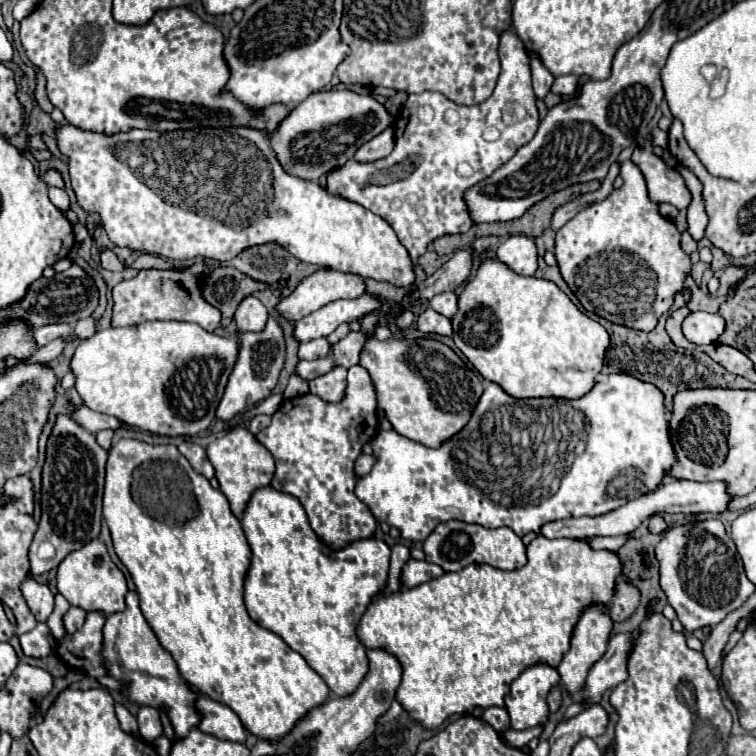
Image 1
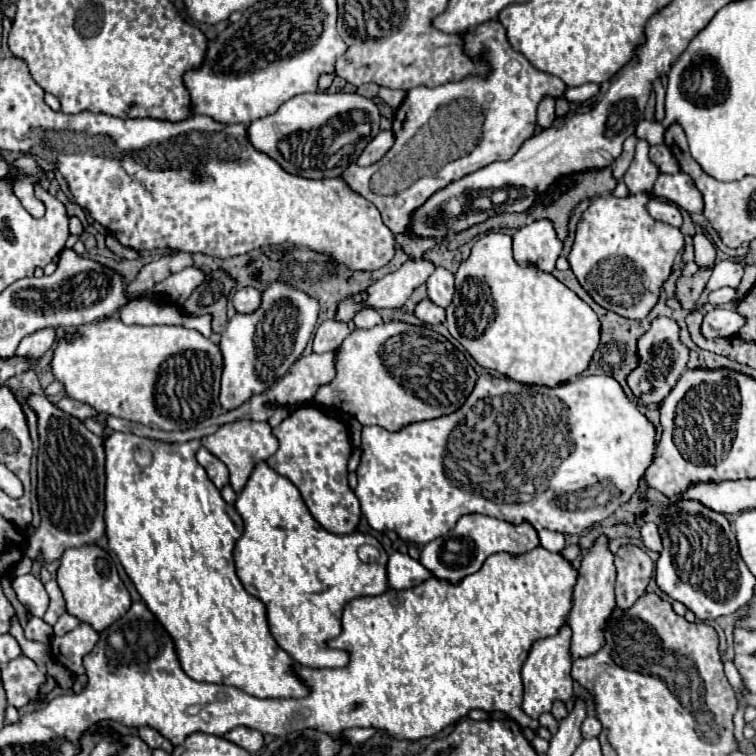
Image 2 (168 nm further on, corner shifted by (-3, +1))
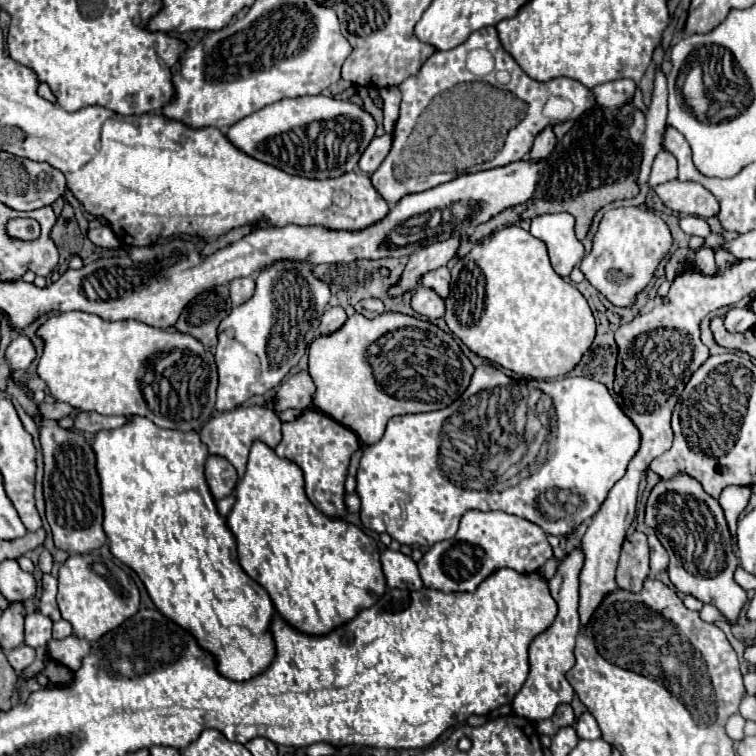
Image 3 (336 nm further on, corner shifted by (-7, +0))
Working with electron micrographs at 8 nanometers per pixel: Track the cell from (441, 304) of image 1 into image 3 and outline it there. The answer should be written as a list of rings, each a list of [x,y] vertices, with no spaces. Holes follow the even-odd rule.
[[[444,266],[434,272],[428,272],[422,278],[422,286],[432,288],[434,292],[438,292],[438,296],[442,296],[442,300],[446,300],[446,296],[450,294],[450,270]]]

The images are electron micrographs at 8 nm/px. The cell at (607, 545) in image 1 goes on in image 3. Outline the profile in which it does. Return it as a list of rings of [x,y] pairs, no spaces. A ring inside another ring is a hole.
[[[468,510],[454,538],[434,544],[418,562],[424,586],[440,592],[474,592],[478,584],[498,568],[512,568],[518,572],[532,572],[544,566],[554,556],[546,540],[546,532],[538,524],[510,516],[506,512]]]

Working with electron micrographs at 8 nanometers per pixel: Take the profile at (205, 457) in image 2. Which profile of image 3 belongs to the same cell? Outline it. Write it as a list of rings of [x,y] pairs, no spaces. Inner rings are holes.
[[[208,456],[206,480],[208,480],[210,492],[216,500],[234,494],[234,488],[238,484],[238,476],[236,476],[234,466],[222,456]]]

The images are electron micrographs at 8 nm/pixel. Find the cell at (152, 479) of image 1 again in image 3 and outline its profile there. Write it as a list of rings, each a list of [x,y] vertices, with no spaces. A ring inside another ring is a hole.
[[[132,416],[130,422],[122,428],[116,430],[102,430],[96,434],[96,438],[92,440],[92,448],[96,452],[96,468],[100,474],[100,486],[102,486],[102,506],[104,506],[104,532],[108,536],[108,544],[110,544],[110,552],[126,566],[130,566],[140,580],[144,582],[152,602],[156,604],[156,608],[168,616],[170,620],[174,620],[178,626],[186,628],[196,640],[200,648],[206,648],[206,652],[210,652],[214,656],[214,660],[218,660],[218,672],[222,672],[222,676],[226,676],[228,680],[250,680],[250,676],[258,676],[258,672],[266,672],[266,668],[270,668],[270,660],[274,660],[274,640],[270,640],[270,616],[276,616],[274,604],[268,596],[268,592],[256,584],[238,564],[238,556],[236,556],[236,538],[230,532],[226,518],[220,516],[218,508],[216,508],[216,500],[210,494],[210,488],[206,484],[204,478],[204,462],[208,458],[208,450],[206,446],[200,442],[196,432],[178,432],[178,430],[162,430],[158,426],[154,426],[150,420],[140,418],[140,416]]]

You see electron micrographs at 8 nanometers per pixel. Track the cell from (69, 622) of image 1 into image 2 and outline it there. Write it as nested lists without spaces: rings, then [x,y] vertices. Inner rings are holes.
[[[64,613],[64,615],[56,621],[56,625],[54,625],[54,635],[66,635],[68,631],[72,631],[72,629],[78,627],[78,625],[80,625],[78,619],[74,619],[72,615]]]

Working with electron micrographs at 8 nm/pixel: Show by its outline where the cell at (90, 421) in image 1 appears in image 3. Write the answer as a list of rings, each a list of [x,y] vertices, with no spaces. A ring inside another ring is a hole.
[[[52,402],[52,404],[40,404],[40,412],[44,418],[52,418],[52,420],[60,420],[64,416],[70,416],[74,412],[74,408],[70,404],[64,402]]]

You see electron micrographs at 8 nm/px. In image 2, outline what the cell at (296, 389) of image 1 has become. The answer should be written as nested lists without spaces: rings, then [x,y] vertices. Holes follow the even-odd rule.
[[[402,321],[350,331],[336,349],[334,367],[336,377],[318,389],[314,401],[336,407],[338,413],[348,413],[362,425],[380,425],[388,431],[460,409],[478,379],[464,353],[446,337],[424,325]]]

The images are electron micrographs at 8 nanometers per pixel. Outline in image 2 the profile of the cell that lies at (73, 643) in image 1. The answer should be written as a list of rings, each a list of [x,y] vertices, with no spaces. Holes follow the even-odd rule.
[[[80,623],[64,637],[52,639],[52,657],[68,667],[74,675],[84,675],[82,657],[94,649],[94,643],[98,643],[98,633],[90,625]]]

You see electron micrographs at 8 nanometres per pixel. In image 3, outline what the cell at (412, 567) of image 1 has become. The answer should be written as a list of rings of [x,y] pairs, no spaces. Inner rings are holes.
[[[386,548],[380,556],[386,584],[390,588],[400,588],[400,590],[418,590],[424,586],[420,572],[416,568],[416,562],[410,556],[404,556],[402,552],[394,552]]]

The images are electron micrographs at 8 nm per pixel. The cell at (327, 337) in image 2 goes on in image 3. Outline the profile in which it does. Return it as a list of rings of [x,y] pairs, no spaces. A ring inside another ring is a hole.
[[[340,306],[328,308],[320,320],[320,334],[330,336],[330,332],[336,332],[342,324],[346,324],[346,312]]]

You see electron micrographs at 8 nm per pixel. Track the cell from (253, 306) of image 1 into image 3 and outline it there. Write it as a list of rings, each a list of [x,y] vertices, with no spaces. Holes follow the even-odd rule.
[[[236,278],[230,282],[230,298],[232,304],[244,304],[254,294],[254,278]]]

